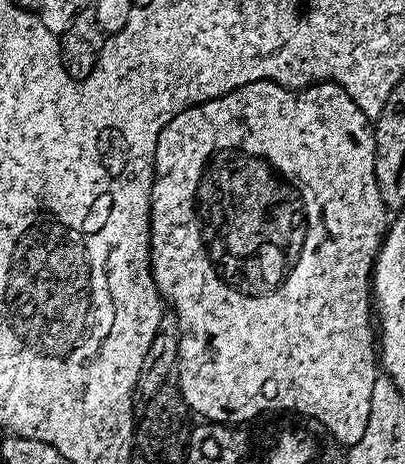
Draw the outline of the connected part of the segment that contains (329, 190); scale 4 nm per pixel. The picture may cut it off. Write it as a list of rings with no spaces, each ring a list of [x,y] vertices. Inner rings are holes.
[[[265,81],[262,83],[248,83],[245,87],[240,87],[217,99],[206,100],[204,103],[194,103],[191,107],[186,107],[177,113],[168,124],[158,134],[155,179],[152,182],[152,199],[149,209],[149,245],[151,247],[151,266],[153,280],[156,288],[160,292],[163,302],[170,308],[171,314],[178,317],[178,329],[180,330],[180,340],[178,341],[178,361],[174,372],[175,382],[180,389],[180,396],[184,398],[184,403],[188,406],[189,412],[197,411],[204,421],[222,423],[225,425],[244,425],[249,421],[265,413],[295,413],[305,415],[307,411],[312,411],[312,415],[322,425],[332,427],[337,444],[351,445],[357,443],[366,433],[366,421],[370,417],[370,401],[374,393],[374,381],[378,378],[378,343],[374,338],[374,307],[370,302],[370,284],[372,282],[372,268],[377,251],[380,249],[381,242],[386,234],[386,208],[382,197],[378,193],[378,181],[374,173],[374,161],[376,160],[376,137],[373,124],[354,105],[354,101],[336,83],[327,81],[306,87],[300,90],[280,87],[277,83]]]

